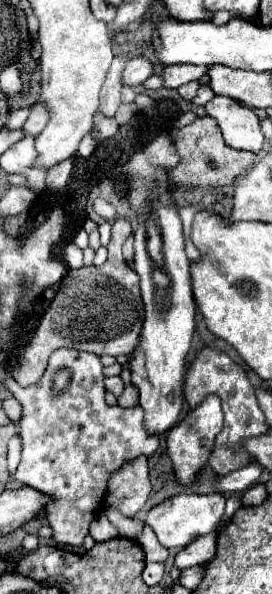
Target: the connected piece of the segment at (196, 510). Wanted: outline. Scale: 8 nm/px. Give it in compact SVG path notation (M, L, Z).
M177 494L163 500L147 512L145 524L149 524L165 548L183 548L199 536L205 536L217 528L223 518L225 498L223 494Z

